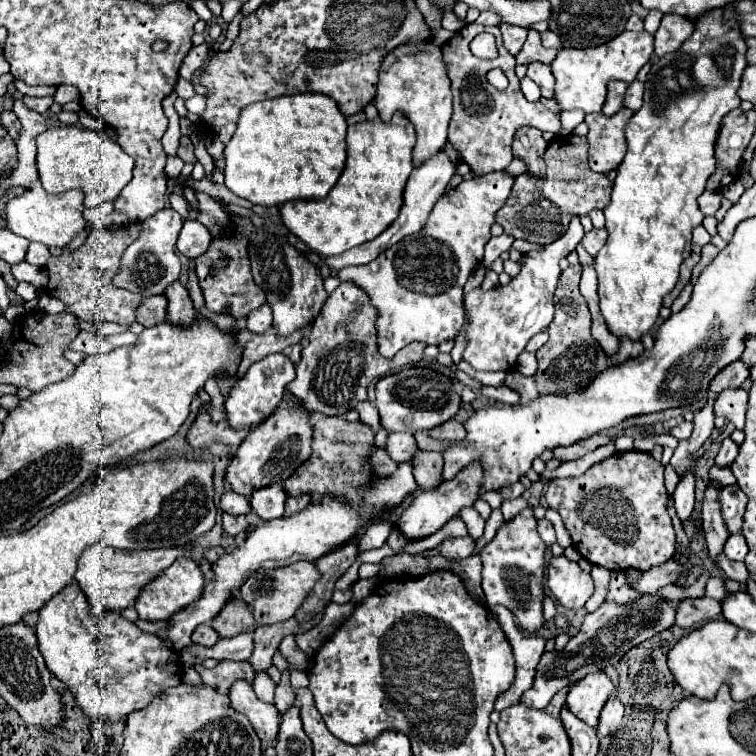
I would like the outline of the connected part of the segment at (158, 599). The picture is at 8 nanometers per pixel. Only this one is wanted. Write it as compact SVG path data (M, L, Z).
M181 556L167 570L163 570L153 582L149 582L149 586L145 586L145 590L141 590L141 594L135 602L135 610L139 612L139 618L147 620L147 622L169 620L171 616L175 616L189 604L197 602L197 598L201 598L201 594L203 594L203 586L205 586L205 578L203 578L199 564L193 558Z

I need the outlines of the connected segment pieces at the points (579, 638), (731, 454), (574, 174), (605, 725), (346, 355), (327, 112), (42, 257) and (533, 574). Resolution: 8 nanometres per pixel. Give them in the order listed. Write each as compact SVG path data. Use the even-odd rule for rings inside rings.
M643 596L629 606L603 602L595 612L585 616L585 622L575 638L569 640L565 650L551 650L541 656L533 686L521 696L521 702L531 708L545 708L549 700L561 690L573 686L589 672L601 672L609 664L617 664L633 646L663 632L675 624L675 608L659 596ZM575 678L575 680L573 680Z
M725 438L723 444L721 444L721 450L719 450L717 458L715 458L715 462L719 466L729 466L737 458L737 454L739 454L739 446L731 438Z
M555 136L545 150L545 164L545 178L533 178L531 174L515 178L511 194L495 218L497 224L505 228L505 234L527 242L551 244L567 232L573 214L585 216L593 208L605 208L609 204L613 186L607 174L599 174L589 168L585 136Z
M611 696L601 710L601 716L599 716L599 726L597 726L599 736L603 738L609 734L615 734L621 726L621 718L623 718L623 704L617 696Z
M353 282L339 284L339 288L327 298L325 310L315 318L309 330L309 344L303 348L301 362L297 364L297 378L289 384L301 404L311 412L323 412L329 416L343 416L359 402L367 400L367 386L373 378L401 372L405 366L423 358L425 342L411 342L399 350L391 360L379 354L375 322L379 312L373 308L369 294L353 286Z
M307 92L249 104L245 112L241 112L237 130L223 150L225 186L251 204L261 206L279 206L293 200L323 200L339 180L345 166L345 132L347 122L337 110L337 104L323 94Z
M31 242L29 250L27 250L27 256L25 256L25 260L27 260L29 264L35 264L35 266L45 266L49 258L51 258L51 254L49 254L49 250L47 250L47 246L45 246L45 244Z
M531 508L521 510L515 518L505 522L495 538L483 548L483 592L489 604L503 604L507 606L517 624L525 632L535 632L543 626L543 610L541 610L541 598L543 598L543 554L545 554L545 542L541 540L537 532L537 520L533 516Z

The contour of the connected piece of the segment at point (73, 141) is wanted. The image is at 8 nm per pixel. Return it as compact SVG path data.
M55 126L37 138L37 170L43 188L51 194L77 188L85 192L87 208L115 200L132 178L133 168L133 158L115 140L83 126Z

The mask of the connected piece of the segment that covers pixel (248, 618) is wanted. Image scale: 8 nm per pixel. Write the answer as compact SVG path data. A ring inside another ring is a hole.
M231 598L225 608L211 620L211 626L221 638L237 636L245 630L255 630L253 610L241 598Z

